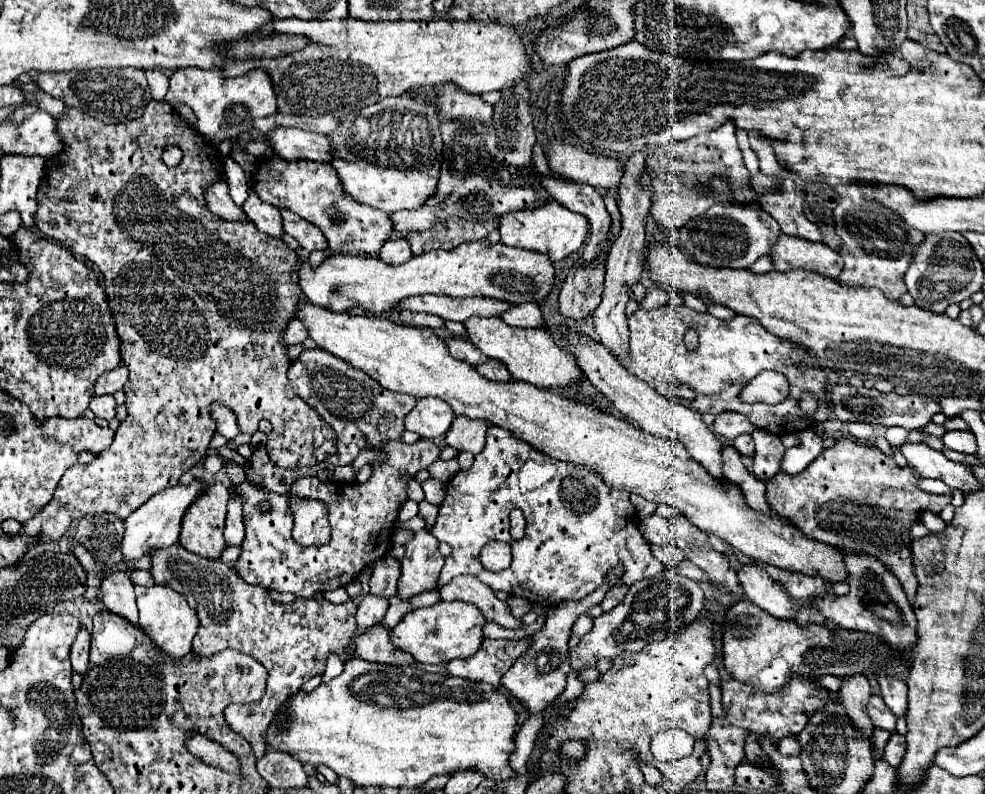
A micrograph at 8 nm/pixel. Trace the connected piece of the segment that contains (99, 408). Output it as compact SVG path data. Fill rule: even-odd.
M110 394L96 396L96 398L92 398L92 406L90 406L90 410L92 410L98 418L112 420L112 418L116 416L116 400L114 400Z

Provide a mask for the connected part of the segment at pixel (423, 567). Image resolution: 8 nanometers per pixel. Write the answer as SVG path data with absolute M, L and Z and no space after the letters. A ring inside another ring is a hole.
M428 530L414 532L414 538L406 544L406 554L400 564L400 598L410 598L414 594L432 590L444 566L444 556L438 550L438 540Z

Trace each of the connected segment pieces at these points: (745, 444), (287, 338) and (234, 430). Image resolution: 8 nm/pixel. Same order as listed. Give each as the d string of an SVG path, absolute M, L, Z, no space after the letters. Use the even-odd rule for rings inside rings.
M742 434L734 440L734 448L740 452L740 454L746 454L746 456L754 456L754 440L750 434Z
M292 318L292 320L288 322L288 326L282 330L282 342L284 342L286 346L300 344L300 342L304 342L306 338L308 338L306 326L304 326L300 320L296 320L296 318Z
M212 404L212 420L216 422L216 432L224 434L228 440L240 434L240 426L236 422L236 414L228 406Z

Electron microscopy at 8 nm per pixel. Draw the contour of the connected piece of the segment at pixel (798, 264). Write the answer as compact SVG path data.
M780 236L776 250L772 250L774 270L788 272L788 270L808 270L828 278L838 278L844 262L836 250L822 242L808 242L798 236Z

